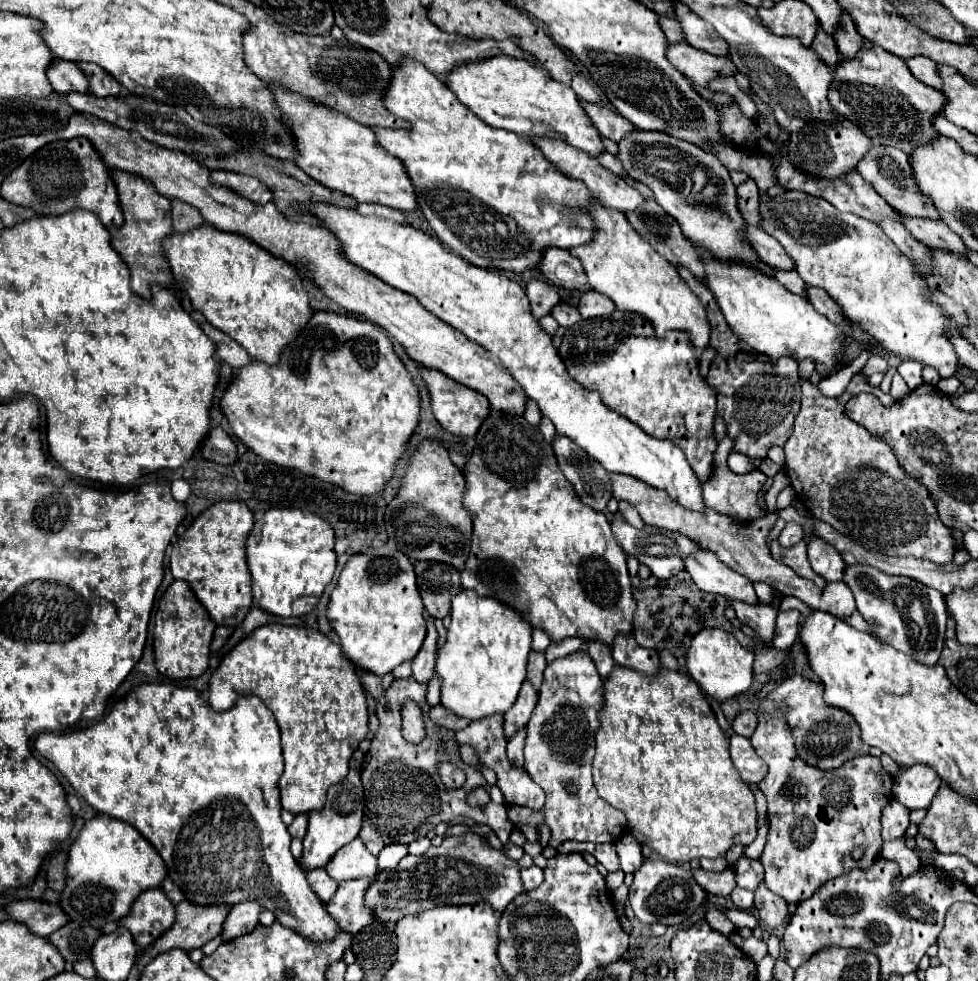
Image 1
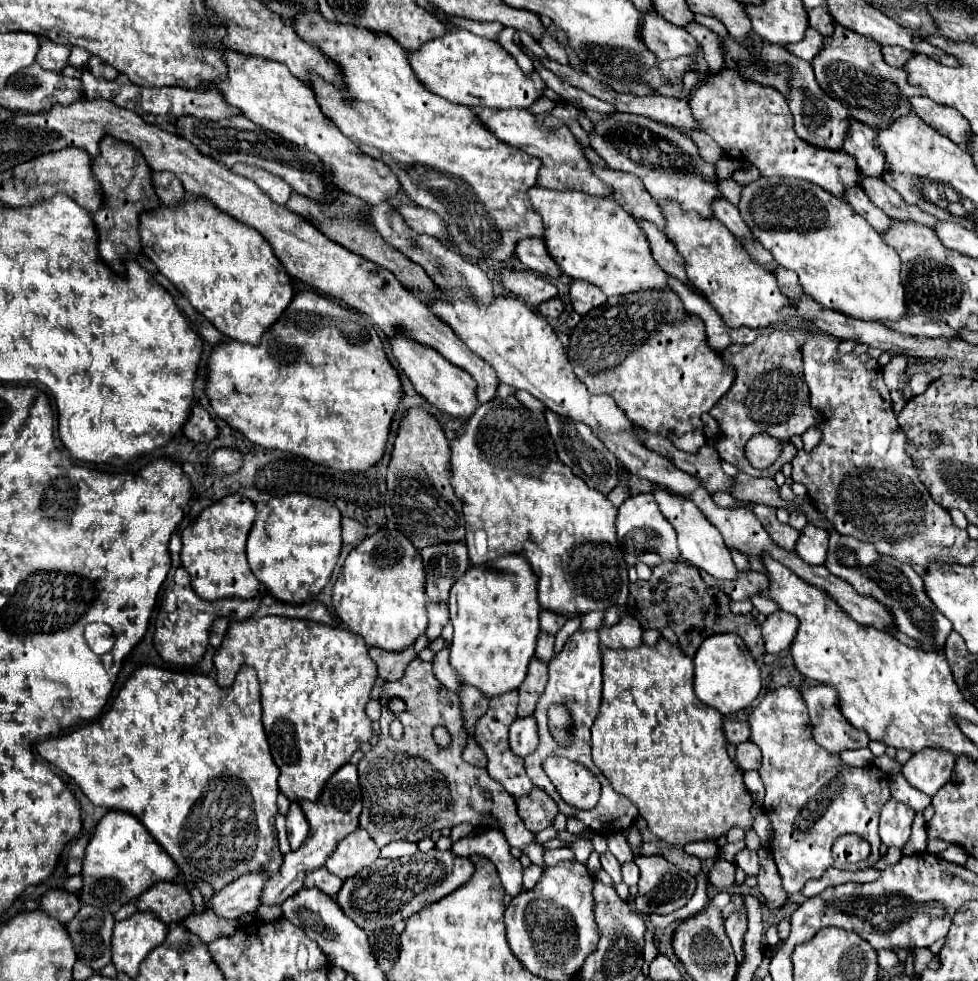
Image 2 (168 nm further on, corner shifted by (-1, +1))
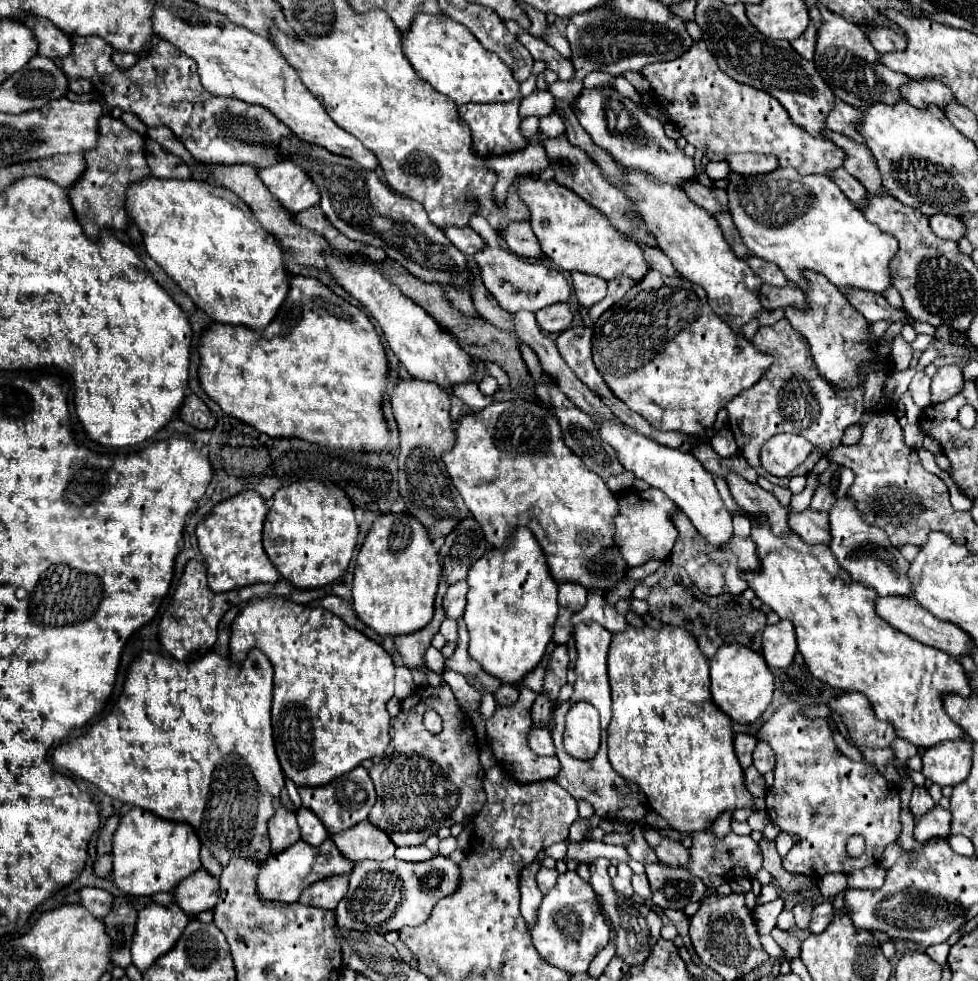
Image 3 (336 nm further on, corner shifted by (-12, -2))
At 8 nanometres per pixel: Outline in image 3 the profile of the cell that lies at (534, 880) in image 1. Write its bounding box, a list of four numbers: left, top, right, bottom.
[536,867,558,895]

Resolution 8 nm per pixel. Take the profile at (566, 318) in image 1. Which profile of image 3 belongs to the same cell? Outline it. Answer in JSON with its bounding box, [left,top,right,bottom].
[536,303,572,335]

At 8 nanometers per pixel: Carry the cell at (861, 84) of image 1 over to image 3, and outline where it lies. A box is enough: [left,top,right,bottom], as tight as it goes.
[814,5,910,109]

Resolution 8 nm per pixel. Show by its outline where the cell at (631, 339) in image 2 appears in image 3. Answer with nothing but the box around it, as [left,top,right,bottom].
[592,271,772,435]

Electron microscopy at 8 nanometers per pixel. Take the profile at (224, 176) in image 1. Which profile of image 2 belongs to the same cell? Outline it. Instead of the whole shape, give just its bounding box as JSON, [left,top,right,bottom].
[231,164,291,204]

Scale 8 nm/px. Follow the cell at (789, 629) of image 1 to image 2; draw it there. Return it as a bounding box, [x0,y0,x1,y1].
[761,610,799,654]

